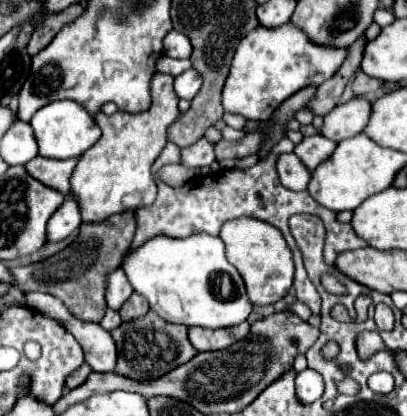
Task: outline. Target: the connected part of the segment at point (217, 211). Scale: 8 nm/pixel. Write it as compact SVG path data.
M284 137L280 144L274 146L274 150L268 158L260 160L256 166L252 166L248 170L222 170L218 174L208 174L208 176L190 180L178 188L170 188L170 186L158 182L156 202L136 210L138 230L136 230L132 248L134 248L134 244L142 244L142 240L148 240L150 236L156 236L156 232L166 232L168 236L190 236L194 232L206 232L206 234L218 236L220 226L226 220L240 218L240 216L264 220L264 222L276 226L284 234L284 238L294 254L296 298L300 302L304 302L312 310L312 314L320 314L322 312L322 298L316 292L314 284L310 282L310 278L304 270L302 254L300 254L300 250L298 250L298 246L288 230L288 218L292 214L298 214L298 212L308 212L308 214L316 214L318 218L322 218L322 222L326 226L326 242L328 242L328 258L324 258L326 264L334 264L334 260L340 252L362 248L366 244L362 244L362 240L358 240L358 236L354 236L354 230L350 228L350 224L336 222L336 212L330 212L328 208L322 208L320 204L316 204L316 200L312 200L308 192L294 192L294 190L288 190L280 184L274 160L276 160L278 152L292 152L292 148L294 148L292 141L288 137Z

